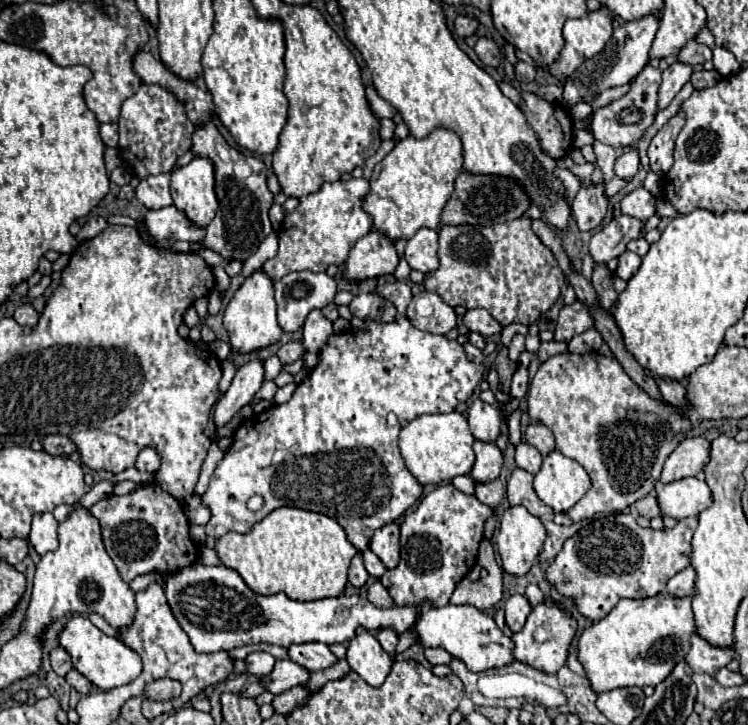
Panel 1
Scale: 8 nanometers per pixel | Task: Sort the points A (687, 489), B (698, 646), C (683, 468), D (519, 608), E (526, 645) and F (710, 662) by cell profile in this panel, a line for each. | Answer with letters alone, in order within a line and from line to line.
A
B F
C
D
E

